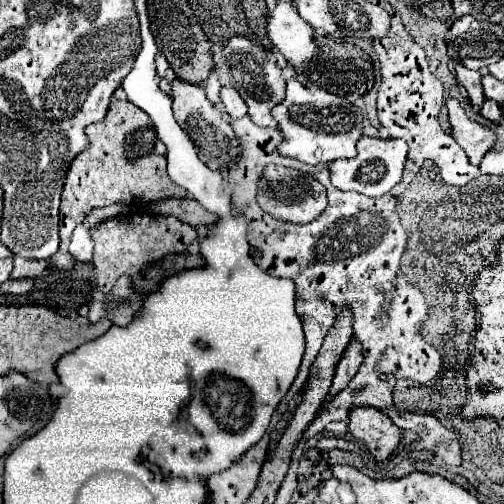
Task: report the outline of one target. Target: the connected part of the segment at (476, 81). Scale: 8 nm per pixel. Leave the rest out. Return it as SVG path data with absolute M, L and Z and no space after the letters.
M456 64L454 70L456 70L458 82L466 88L472 106L480 106L484 102L484 92L482 92L482 84L480 84L480 78L482 78L480 72L478 70L468 70L462 64Z

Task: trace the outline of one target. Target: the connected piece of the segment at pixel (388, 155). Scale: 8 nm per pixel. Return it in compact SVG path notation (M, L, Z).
M362 136L358 140L358 156L352 160L334 160L330 164L330 178L338 190L354 190L364 196L384 196L402 180L408 144L404 140L382 140Z

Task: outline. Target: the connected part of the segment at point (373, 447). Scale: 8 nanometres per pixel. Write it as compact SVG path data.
M354 408L350 412L350 434L362 440L376 460L388 460L402 440L402 428L376 408Z

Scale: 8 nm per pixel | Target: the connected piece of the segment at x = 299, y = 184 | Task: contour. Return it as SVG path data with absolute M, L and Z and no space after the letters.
M270 164L258 186L258 204L278 220L294 222L294 224L308 224L324 212L328 200L326 200L326 188L314 176L302 174L292 168Z

